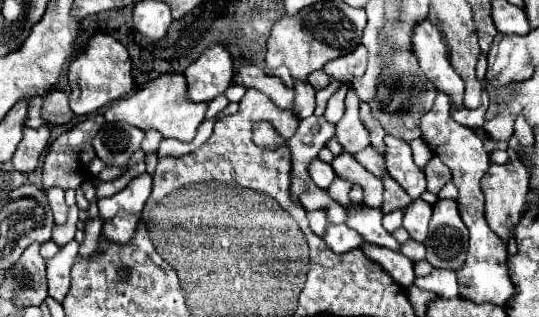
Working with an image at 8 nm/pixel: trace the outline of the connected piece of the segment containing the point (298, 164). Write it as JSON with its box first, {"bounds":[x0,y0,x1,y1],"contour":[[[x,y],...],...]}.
{"bounds":[287,115,335,199],"contour":[[[311,115],[299,121],[297,133],[287,141],[291,149],[291,195],[299,199],[305,191],[305,181],[310,180],[308,171],[309,161],[317,157],[319,149],[335,135],[335,125],[331,125],[325,117]]]}

